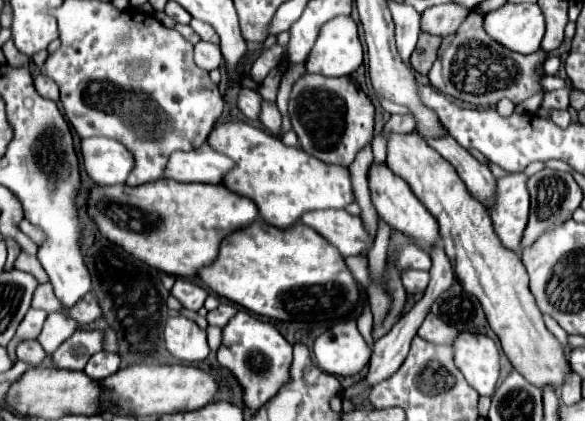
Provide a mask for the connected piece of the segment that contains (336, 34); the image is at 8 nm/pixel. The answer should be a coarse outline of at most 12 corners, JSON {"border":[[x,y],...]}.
{"border":[[337,17],[321,27],[307,71],[351,75],[363,63],[357,23]]}

